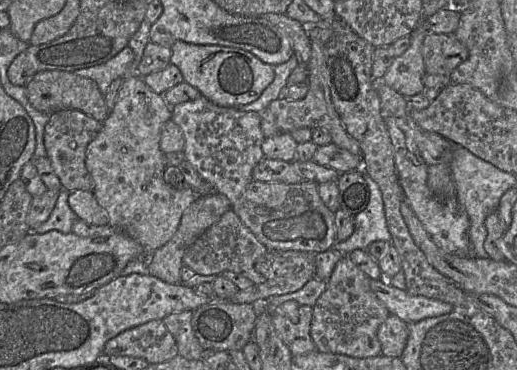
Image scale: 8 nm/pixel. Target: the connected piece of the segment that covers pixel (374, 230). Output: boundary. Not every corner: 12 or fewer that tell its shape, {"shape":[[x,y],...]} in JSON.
{"shape":[[366,174],[370,192],[355,229],[332,247],[344,255],[391,241],[380,188]]}

